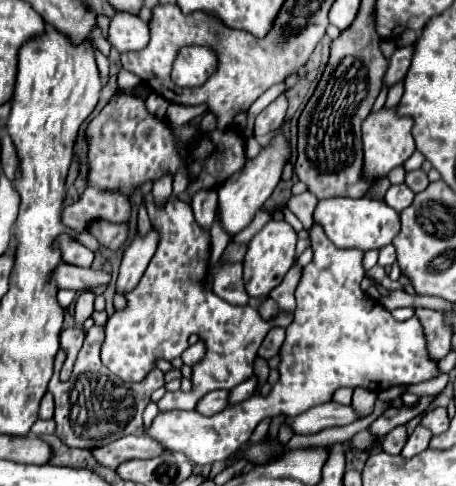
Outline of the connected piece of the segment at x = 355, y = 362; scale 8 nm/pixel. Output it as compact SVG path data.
M318 224L310 230L312 250L314 258L304 268L302 280L296 288L296 312L294 322L286 328L286 340L280 348L280 364L278 364L278 382L272 386L268 396L254 394L246 398L242 404L230 404L222 412L214 416L202 416L200 412L158 412L152 426L148 428L148 434L162 442L170 452L184 452L190 462L194 464L214 464L218 460L226 460L232 452L236 452L252 434L252 430L264 420L274 416L298 416L312 406L326 404L332 400L334 392L342 386L350 388L368 388L370 392L382 392L390 386L400 384L418 384L430 378L436 378L438 364L434 364L428 358L424 334L420 328L420 322L416 318L410 318L406 322L396 322L392 314L374 298L370 298L362 288L360 280L364 278L362 268L362 256L364 252L358 248L334 248L330 240L326 240L326 234Z

